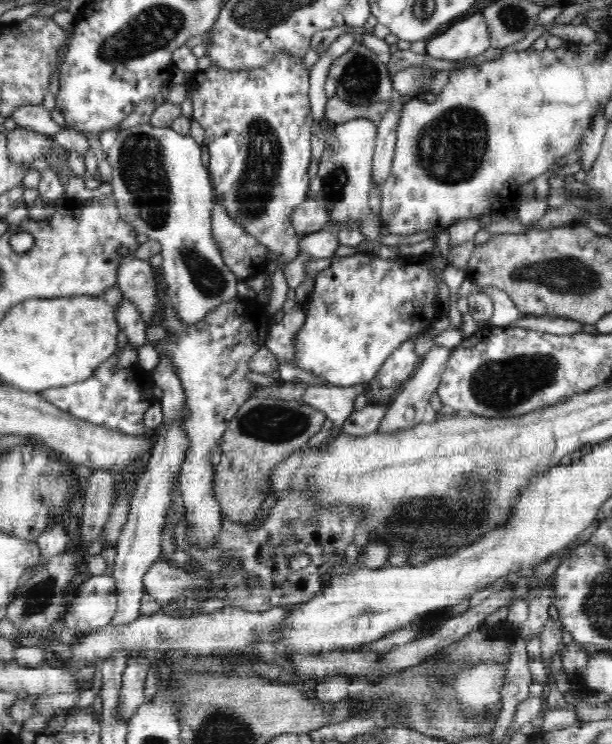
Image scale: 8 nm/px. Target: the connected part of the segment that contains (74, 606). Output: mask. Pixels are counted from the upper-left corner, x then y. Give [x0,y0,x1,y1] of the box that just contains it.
[62,576,117,636]

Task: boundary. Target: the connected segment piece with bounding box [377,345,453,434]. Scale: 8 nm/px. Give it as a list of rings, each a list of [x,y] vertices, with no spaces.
[[[438,345],[432,346],[426,353],[426,358],[422,360],[421,364],[418,364],[418,368],[416,368],[410,380],[394,395],[394,400],[388,405],[377,432],[381,432],[382,434],[394,434],[394,432],[398,432],[398,430],[414,428],[416,424],[420,424],[420,422],[424,420],[424,412],[426,412],[426,408],[428,408],[432,394],[434,394],[434,391],[437,390],[440,384],[443,372],[446,370],[446,363],[452,351],[452,348]]]

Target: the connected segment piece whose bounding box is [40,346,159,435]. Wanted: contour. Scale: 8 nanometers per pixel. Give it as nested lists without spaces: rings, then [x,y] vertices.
[[[121,346],[113,354],[111,361],[99,364],[86,380],[40,391],[42,399],[50,401],[62,411],[69,412],[78,419],[92,421],[109,429],[120,429],[122,432],[142,435],[142,432],[147,430],[143,423],[144,412],[152,404],[159,402],[159,393],[151,372],[142,371],[138,367],[116,367],[115,359],[120,349]]]

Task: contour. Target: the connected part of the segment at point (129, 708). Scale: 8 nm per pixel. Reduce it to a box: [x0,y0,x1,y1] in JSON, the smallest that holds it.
[115,652,150,722]

